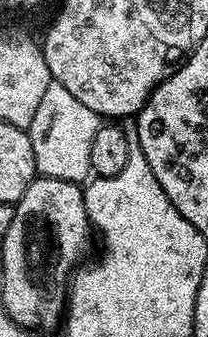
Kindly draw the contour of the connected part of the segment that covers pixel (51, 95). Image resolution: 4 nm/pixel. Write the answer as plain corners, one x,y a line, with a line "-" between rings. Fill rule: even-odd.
52,80
46,89
41,103
34,115
28,129
32,140
33,155
36,156
38,174
45,178
68,180
69,182
83,183
84,178
91,173
91,148
92,138
102,124
101,117
85,107
57,80

